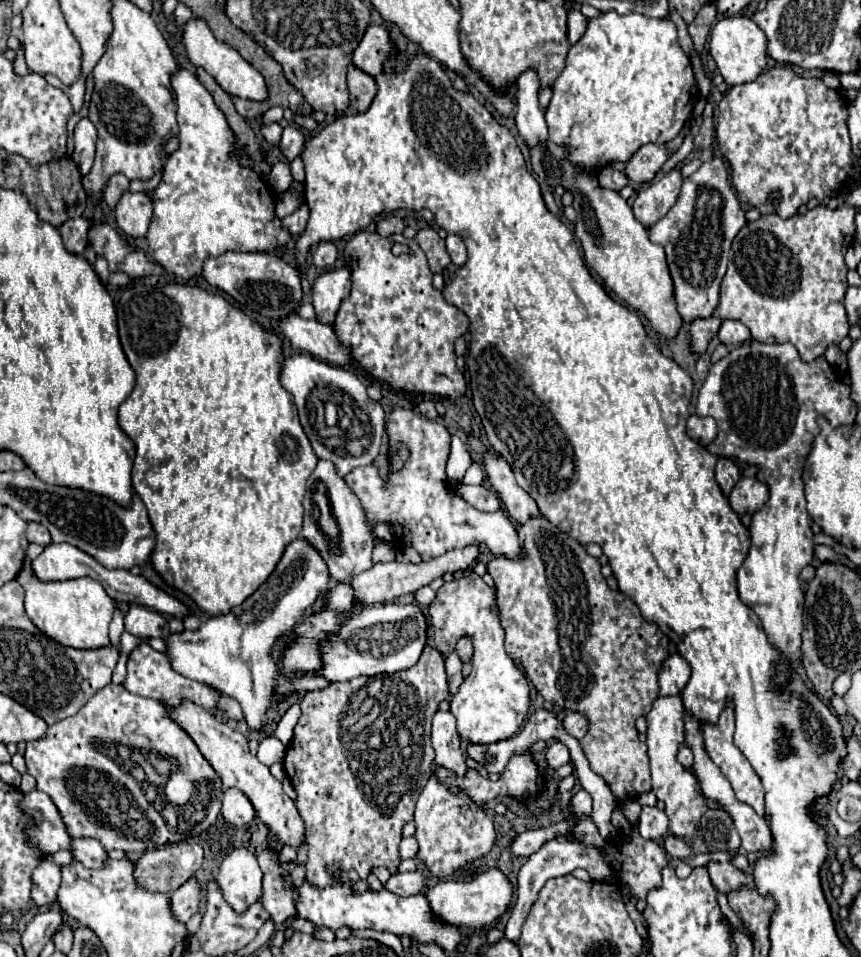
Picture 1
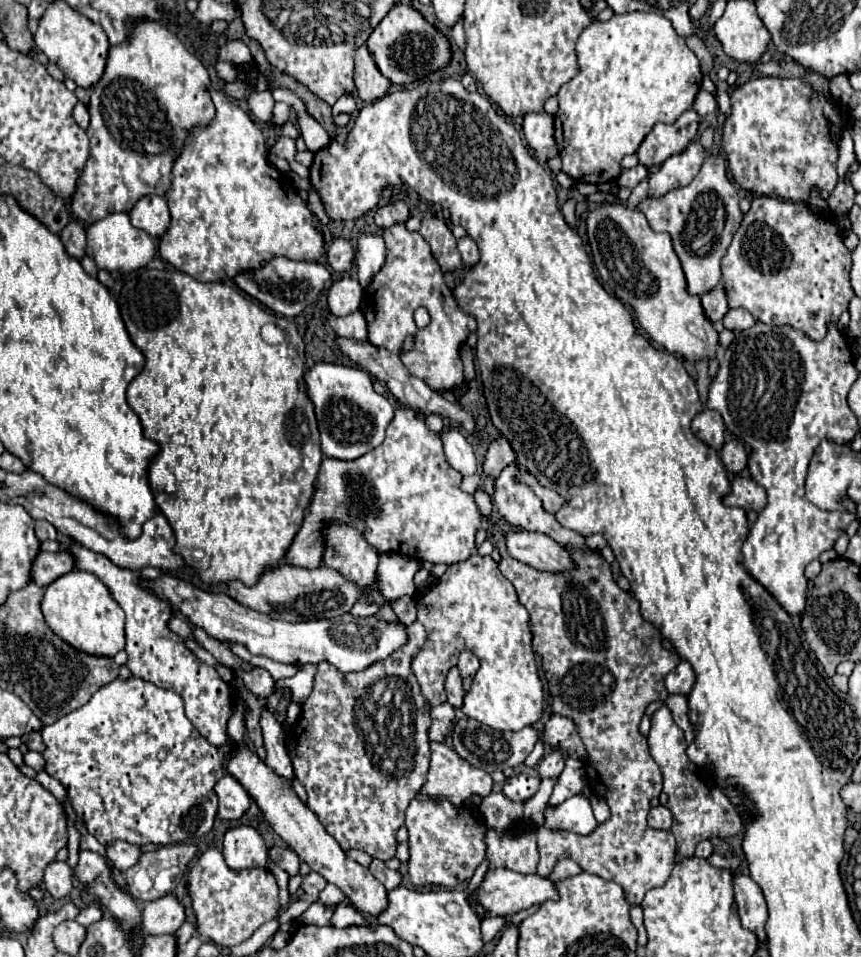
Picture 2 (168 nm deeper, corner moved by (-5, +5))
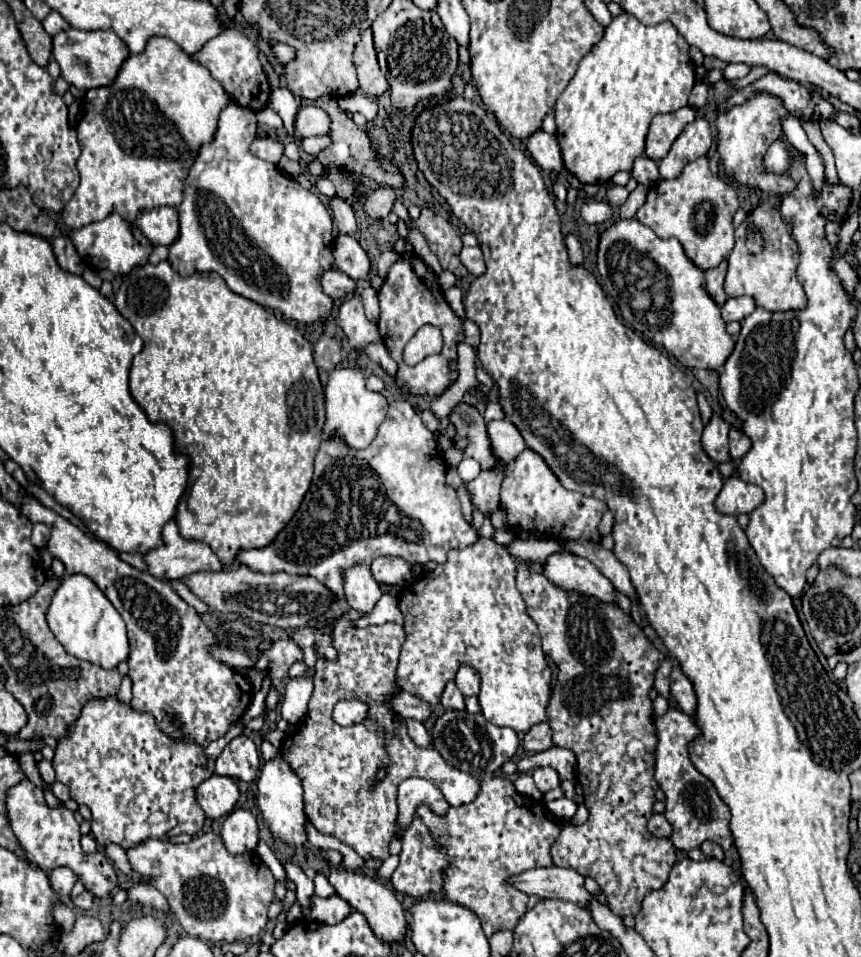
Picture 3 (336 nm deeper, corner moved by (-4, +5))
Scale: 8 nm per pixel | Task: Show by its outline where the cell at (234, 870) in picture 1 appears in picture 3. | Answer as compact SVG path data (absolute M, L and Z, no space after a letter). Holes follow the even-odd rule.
M234 809L226 815L222 825L222 841L232 855L252 851L258 843L258 825L256 817L246 809Z

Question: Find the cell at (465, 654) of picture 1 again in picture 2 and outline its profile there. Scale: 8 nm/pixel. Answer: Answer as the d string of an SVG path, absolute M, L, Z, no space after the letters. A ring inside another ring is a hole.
M463 651L463 653L459 655L459 663L457 663L457 667L459 667L459 671L461 671L463 677L467 677L467 675L475 675L477 669L479 669L479 659L477 659L471 651Z

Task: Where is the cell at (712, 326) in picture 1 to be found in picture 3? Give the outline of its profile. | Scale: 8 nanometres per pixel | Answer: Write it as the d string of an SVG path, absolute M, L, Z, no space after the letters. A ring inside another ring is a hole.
M726 259L718 265L718 267L712 267L706 271L706 289L708 293L712 295L712 299L718 303L718 305L724 305L726 301L726 293L724 293L724 275L726 275Z

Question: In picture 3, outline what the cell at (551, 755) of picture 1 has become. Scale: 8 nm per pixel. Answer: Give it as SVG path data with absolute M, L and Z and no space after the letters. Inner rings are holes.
M538 767L532 771L532 777L534 777L534 783L536 787L546 793L550 789L556 789L560 785L560 779L558 779L558 773L552 769L552 767Z

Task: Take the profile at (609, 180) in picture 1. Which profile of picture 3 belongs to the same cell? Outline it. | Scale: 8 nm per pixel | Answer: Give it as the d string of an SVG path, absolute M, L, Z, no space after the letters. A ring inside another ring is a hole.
M646 155L638 157L638 159L634 161L632 177L634 177L638 183L646 185L646 187L654 187L654 185L660 181L658 163L656 163L656 161L652 161L652 159L648 159Z

